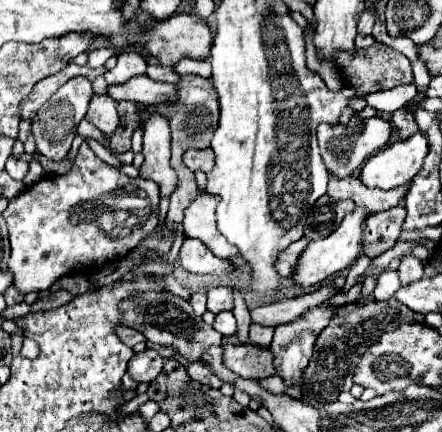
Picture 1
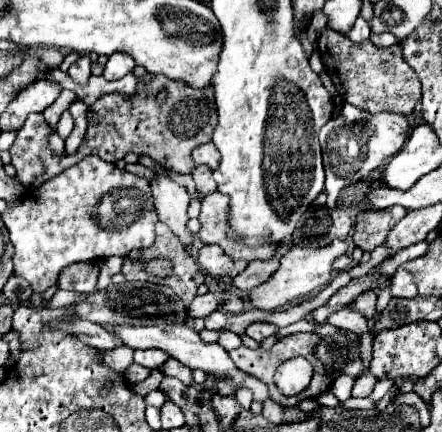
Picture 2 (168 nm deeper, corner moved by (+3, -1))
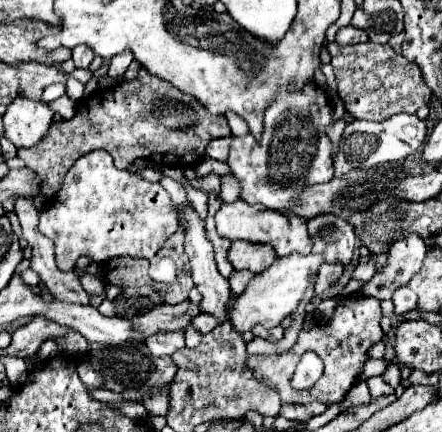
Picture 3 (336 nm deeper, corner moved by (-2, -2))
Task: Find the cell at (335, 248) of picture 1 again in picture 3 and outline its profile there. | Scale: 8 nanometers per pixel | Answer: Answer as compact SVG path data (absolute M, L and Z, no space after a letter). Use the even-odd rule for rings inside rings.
M292 253L288 257L276 259L268 269L258 273L246 285L246 289L240 297L236 297L232 311L230 311L230 323L234 325L234 329L242 335L246 331L252 331L254 325L264 325L266 329L280 325L280 321L284 317L288 317L296 309L298 301L302 299L302 295L310 283L310 269L318 269L320 265L322 265L322 257L312 255L312 253L310 255Z

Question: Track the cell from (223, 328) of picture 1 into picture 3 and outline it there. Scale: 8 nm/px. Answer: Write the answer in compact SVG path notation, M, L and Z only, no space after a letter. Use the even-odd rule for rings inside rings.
M202 313L202 315L198 315L194 321L190 321L190 327L194 327L196 331L200 331L202 335L204 335L204 333L208 333L210 329L214 329L216 325L218 325L218 321L216 321L214 317L206 315L206 313Z

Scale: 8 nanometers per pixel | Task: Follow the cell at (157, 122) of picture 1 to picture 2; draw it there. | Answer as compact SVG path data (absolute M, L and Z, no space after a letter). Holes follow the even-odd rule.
M155 162L151 168L153 178L151 190L153 190L153 200L155 208L159 214L159 220L165 222L175 236L183 242L183 246L189 246L193 242L193 234L187 230L187 206L189 206L189 194L183 186L179 186L161 162Z

